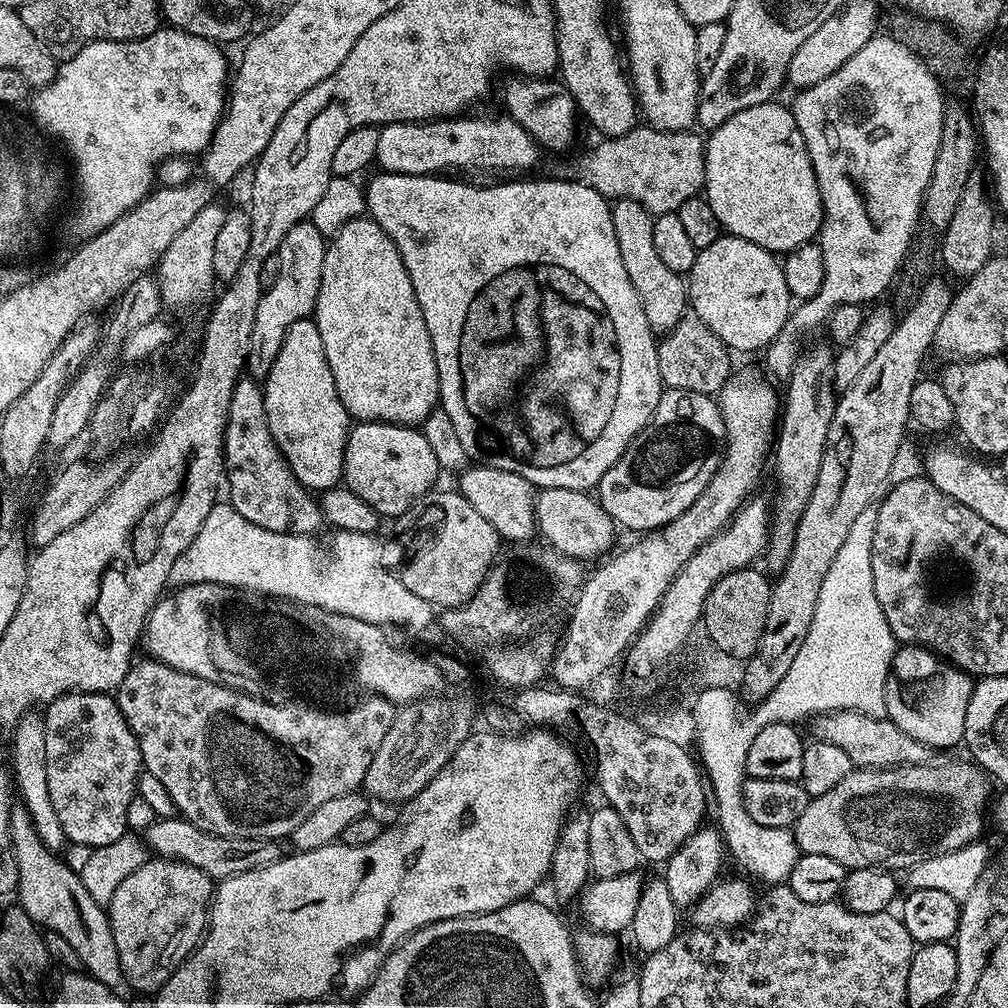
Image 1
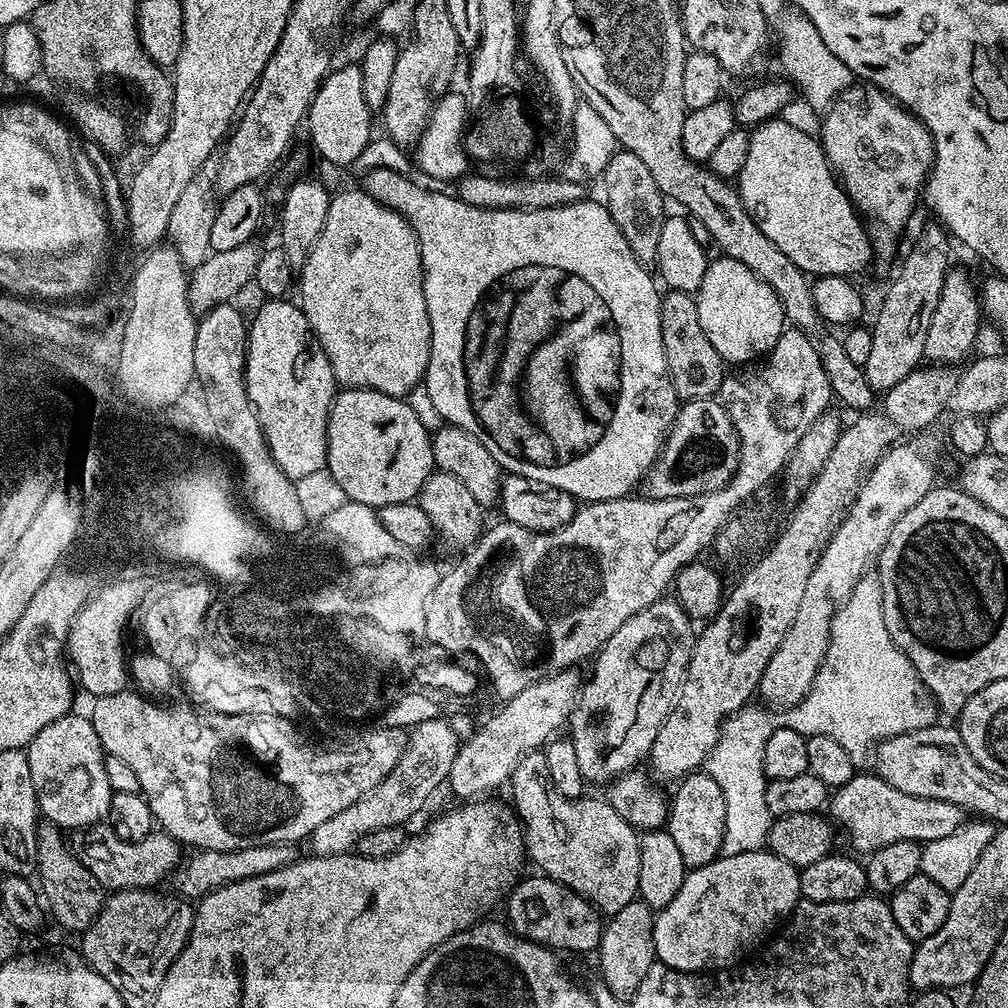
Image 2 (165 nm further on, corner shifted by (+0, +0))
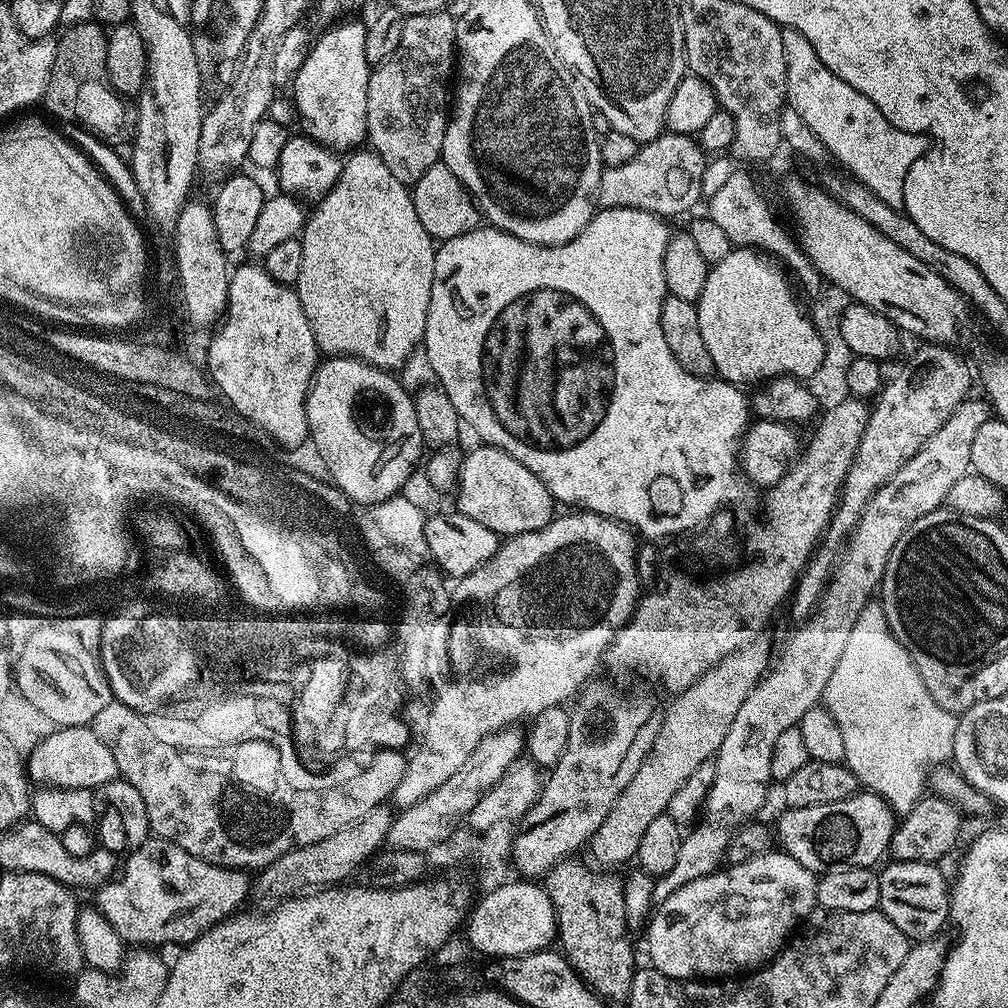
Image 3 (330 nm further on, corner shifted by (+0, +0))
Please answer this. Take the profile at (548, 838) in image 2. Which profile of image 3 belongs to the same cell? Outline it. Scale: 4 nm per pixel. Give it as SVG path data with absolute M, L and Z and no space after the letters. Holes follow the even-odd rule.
M580 858L555 864L542 880L542 887L556 908L559 947L577 976L582 977L603 1000L627 1001L638 961L632 953L631 942L624 937L630 932L623 905L624 881L619 875L615 876L615 871L597 870L591 863L583 864L576 859Z

